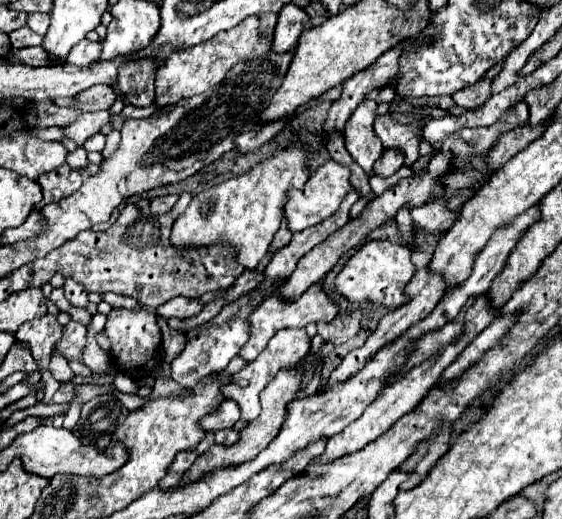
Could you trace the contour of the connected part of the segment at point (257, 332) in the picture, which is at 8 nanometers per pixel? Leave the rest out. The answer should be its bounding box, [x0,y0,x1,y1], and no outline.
[239,282,339,362]

